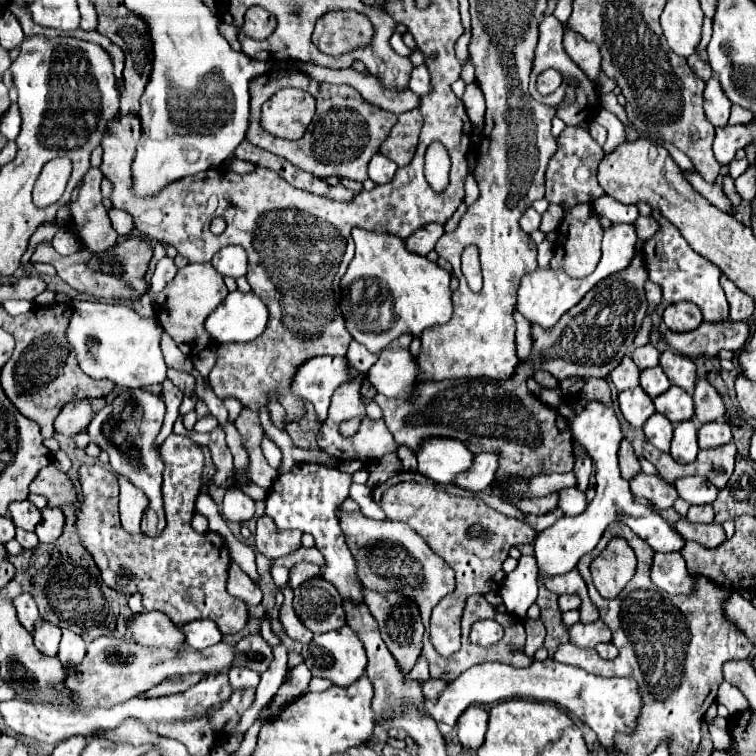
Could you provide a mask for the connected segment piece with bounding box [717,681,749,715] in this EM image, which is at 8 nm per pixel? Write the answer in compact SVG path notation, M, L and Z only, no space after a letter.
M723 681L721 687L719 687L717 703L725 705L731 715L733 715L733 713L739 713L739 711L745 711L745 709L749 707L749 703L747 703L747 699L743 697L743 693L741 693L737 687L733 687L731 683L727 683L727 681Z

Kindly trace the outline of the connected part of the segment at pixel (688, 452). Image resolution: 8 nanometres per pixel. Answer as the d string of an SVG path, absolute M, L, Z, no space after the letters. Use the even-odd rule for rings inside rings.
M683 421L675 427L671 441L671 457L677 463L693 463L699 453L697 447L697 427L693 421Z

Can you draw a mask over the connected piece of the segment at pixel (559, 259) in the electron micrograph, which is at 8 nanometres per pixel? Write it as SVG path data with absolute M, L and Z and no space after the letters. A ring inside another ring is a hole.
M579 203L575 207L571 207L569 211L565 211L565 219L563 219L563 223L567 223L565 241L563 241L563 237L557 241L559 253L553 255L549 267L567 271L567 275L571 275L571 277L585 277L591 271L595 271L595 267L599 263L599 255L601 255L601 235L603 235L603 227L599 221L601 221L601 215L593 209L591 203Z

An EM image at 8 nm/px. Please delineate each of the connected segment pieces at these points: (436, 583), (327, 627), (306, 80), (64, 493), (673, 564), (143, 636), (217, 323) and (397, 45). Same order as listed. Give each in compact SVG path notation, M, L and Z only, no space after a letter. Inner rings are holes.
M337 513L337 515L341 519L345 541L351 547L351 553L355 557L359 581L371 591L399 591L401 595L415 599L419 613L421 613L421 619L423 619L423 625L427 629L431 609L441 601L441 597L455 591L455 571L441 557L435 557L435 553L429 549L429 545L423 543L423 539L415 531L411 531L411 527L407 527L405 523L373 521L373 519L367 519L365 515L361 515L361 513Z
M313 577L295 589L293 609L313 633L325 633L345 625L341 595L323 577Z
M273 69L267 71L265 75L257 77L251 81L249 85L249 93L251 93L251 127L247 131L247 141L267 149L279 157L285 157L287 161L291 161L295 167L313 173L319 179L325 179L329 175L337 175L337 177L345 177L345 179L353 179L353 181L365 181L367 179L367 165L371 161L371 157L379 151L383 139L387 139L385 135L389 135L391 127L397 123L397 115L383 111L377 105L367 103L361 93L349 85L331 85L331 83L319 83L315 79L311 79L307 73L297 71L297 69ZM283 87L297 87L303 91L309 91L315 99L317 99L317 113L307 129L307 135L299 141L287 141L287 139L279 139L267 131L263 131L261 127L261 105L279 89ZM371 125L379 125L383 127L379 137L371 137L367 133L367 129Z
M49 463L29 485L31 493L47 497L47 507L65 507L77 503L77 491L67 473L55 463Z
M677 551L655 553L653 567L651 567L651 581L659 589L671 595L689 593L693 585L693 579L689 577L687 567L685 567L685 559Z
M143 611L127 619L131 639L145 647L183 647L183 631L159 611Z
M233 291L205 319L203 327L213 343L223 345L235 341L253 341L265 331L267 319L269 311L253 291Z
M395 31L389 43L391 43L391 49L393 49L395 53L399 53L399 55L403 55L403 57L409 57L411 49L403 43L403 39L401 39L401 31Z

